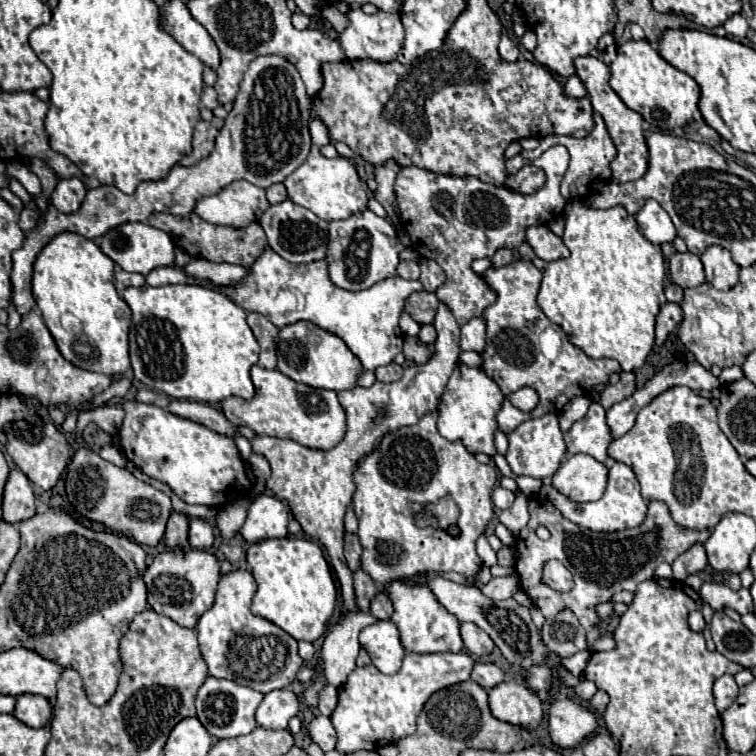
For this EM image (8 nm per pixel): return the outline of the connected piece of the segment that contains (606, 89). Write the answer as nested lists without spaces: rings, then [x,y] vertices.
[[[582,56],[576,60],[576,74],[582,78],[582,82],[588,88],[588,98],[592,100],[594,112],[602,116],[610,138],[616,144],[618,156],[612,160],[612,180],[616,182],[630,182],[630,180],[638,180],[646,174],[648,170],[648,146],[646,146],[646,136],[642,130],[642,116],[634,110],[630,110],[620,96],[610,88],[608,80],[610,80],[610,68],[600,62],[594,56]]]

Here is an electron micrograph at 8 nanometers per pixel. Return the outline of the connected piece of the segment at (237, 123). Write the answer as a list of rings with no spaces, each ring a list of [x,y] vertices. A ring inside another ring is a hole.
[[[258,56],[248,72],[244,74],[244,80],[240,84],[240,92],[236,96],[234,108],[226,118],[224,128],[220,130],[218,138],[216,138],[216,148],[214,152],[200,160],[198,164],[186,168],[186,166],[174,166],[166,178],[154,180],[154,182],[140,182],[134,194],[124,194],[120,192],[116,186],[100,186],[94,190],[88,190],[86,200],[82,202],[80,210],[74,214],[62,214],[58,212],[54,206],[48,206],[48,212],[38,220],[38,226],[34,230],[30,230],[30,234],[26,234],[24,246],[20,250],[16,250],[12,254],[14,266],[12,266],[12,302],[16,304],[18,312],[24,316],[34,308],[34,296],[32,296],[32,264],[36,260],[36,256],[40,254],[40,250],[56,236],[62,232],[76,232],[88,240],[96,240],[102,238],[110,228],[120,226],[122,222],[146,222],[148,216],[156,210],[156,212],[170,212],[170,214],[178,214],[178,216],[186,216],[194,210],[194,204],[198,198],[216,194],[220,188],[224,188],[226,184],[234,182],[234,180],[248,180],[260,188],[268,188],[276,182],[284,182],[286,176],[290,176],[298,166],[304,164],[304,160],[310,154],[310,132],[308,132],[308,124],[310,124],[310,96],[306,94],[304,82],[298,74],[298,70],[294,66],[290,66],[290,62],[286,62],[284,58],[278,56]]]

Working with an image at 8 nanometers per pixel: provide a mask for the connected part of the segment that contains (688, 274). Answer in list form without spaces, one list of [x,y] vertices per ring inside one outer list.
[[[676,252],[668,260],[668,270],[670,270],[670,280],[680,288],[694,288],[706,282],[702,262],[692,252],[686,252],[686,254]]]

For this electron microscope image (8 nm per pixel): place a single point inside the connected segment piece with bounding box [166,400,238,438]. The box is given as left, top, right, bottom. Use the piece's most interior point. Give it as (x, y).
(202, 413)

